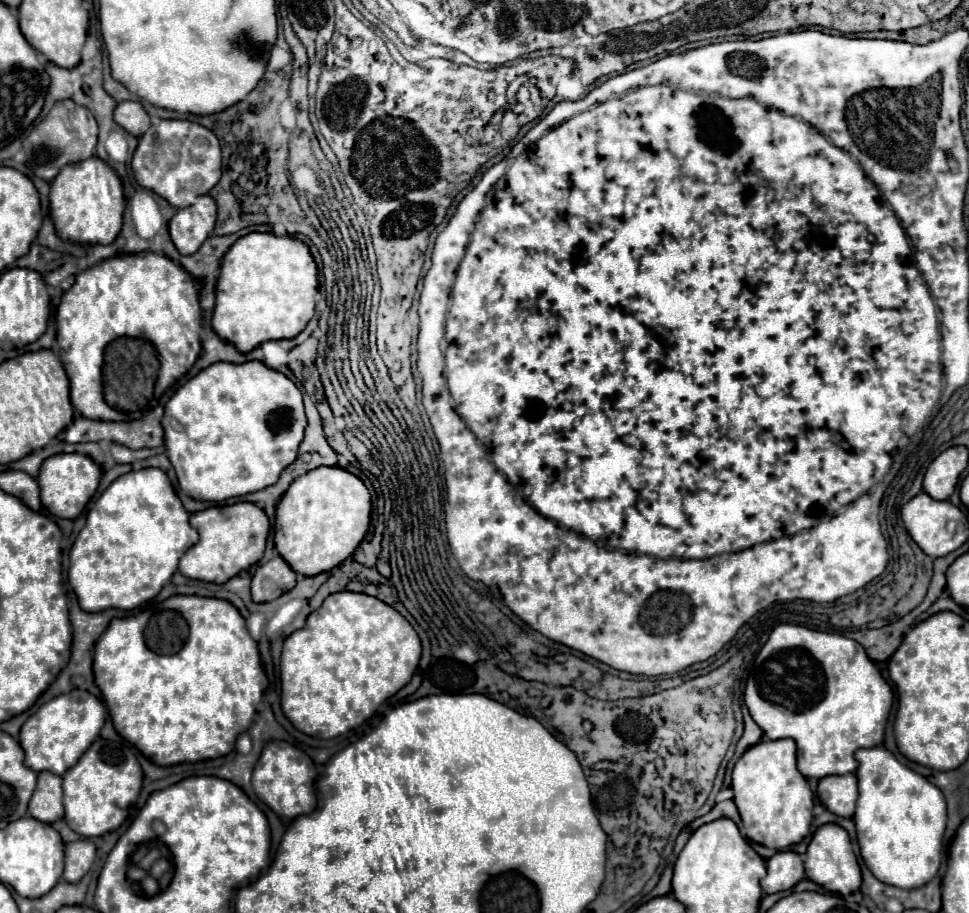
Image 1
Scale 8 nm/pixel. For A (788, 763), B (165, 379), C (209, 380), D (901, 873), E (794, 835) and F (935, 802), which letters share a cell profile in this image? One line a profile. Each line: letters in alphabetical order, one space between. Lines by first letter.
A E
B
C
D F

